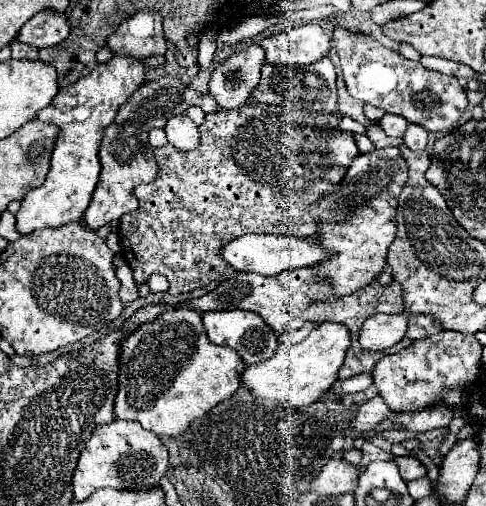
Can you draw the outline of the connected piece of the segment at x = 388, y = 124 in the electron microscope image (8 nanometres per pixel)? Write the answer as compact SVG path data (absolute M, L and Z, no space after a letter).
M385 114L385 116L379 120L379 126L385 130L387 136L403 136L407 124L409 124L409 122L405 122L405 118L401 118L401 116L397 116L397 114Z

